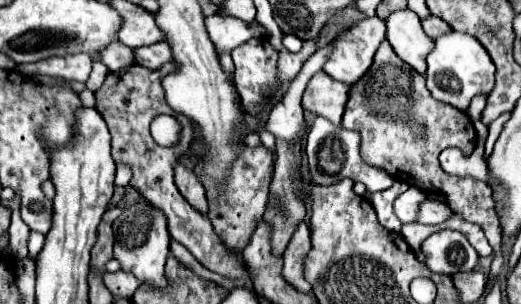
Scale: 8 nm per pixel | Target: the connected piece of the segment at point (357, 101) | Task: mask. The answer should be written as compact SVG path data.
M383 40L379 44L371 68L361 80L351 86L341 124L345 128L361 132L361 158L369 166L381 168L393 174L395 180L417 186L427 194L445 194L449 206L457 214L461 214L469 222L479 224L495 250L489 284L503 272L505 260L501 256L501 228L497 226L497 214L493 210L493 190L481 180L449 176L439 164L441 150L449 146L461 148L467 156L475 150L477 132L473 128L473 122L465 112L435 100L425 86L425 76L405 66L405 62L401 62L393 54L389 42Z

